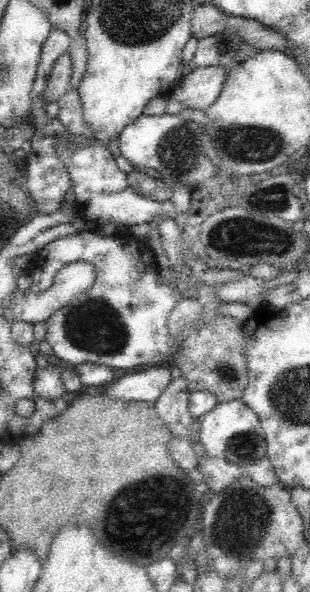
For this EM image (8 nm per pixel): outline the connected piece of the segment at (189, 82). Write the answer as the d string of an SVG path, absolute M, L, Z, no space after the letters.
M220 65L194 66L190 73L180 77L176 89L171 89L166 97L176 99L188 109L205 111L218 99L228 71L229 68Z

